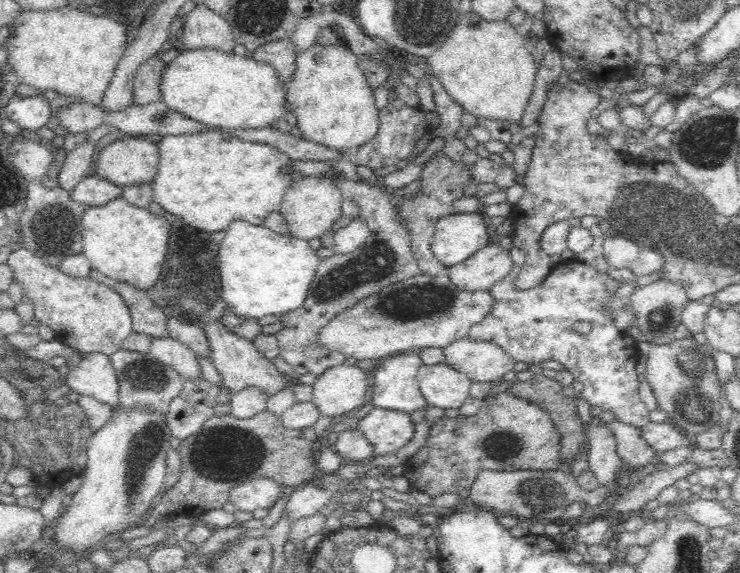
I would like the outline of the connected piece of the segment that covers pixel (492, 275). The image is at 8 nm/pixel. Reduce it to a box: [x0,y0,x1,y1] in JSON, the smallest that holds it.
[447,242,512,292]

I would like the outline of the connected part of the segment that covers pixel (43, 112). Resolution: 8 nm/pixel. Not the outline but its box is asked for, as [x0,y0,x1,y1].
[1,94,51,130]

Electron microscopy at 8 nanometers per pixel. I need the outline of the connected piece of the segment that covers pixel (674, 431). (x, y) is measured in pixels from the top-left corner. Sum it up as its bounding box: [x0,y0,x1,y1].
[640,421,694,455]

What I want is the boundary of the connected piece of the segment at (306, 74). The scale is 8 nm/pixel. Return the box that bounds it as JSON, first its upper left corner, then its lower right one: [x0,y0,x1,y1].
[286,44,379,157]

